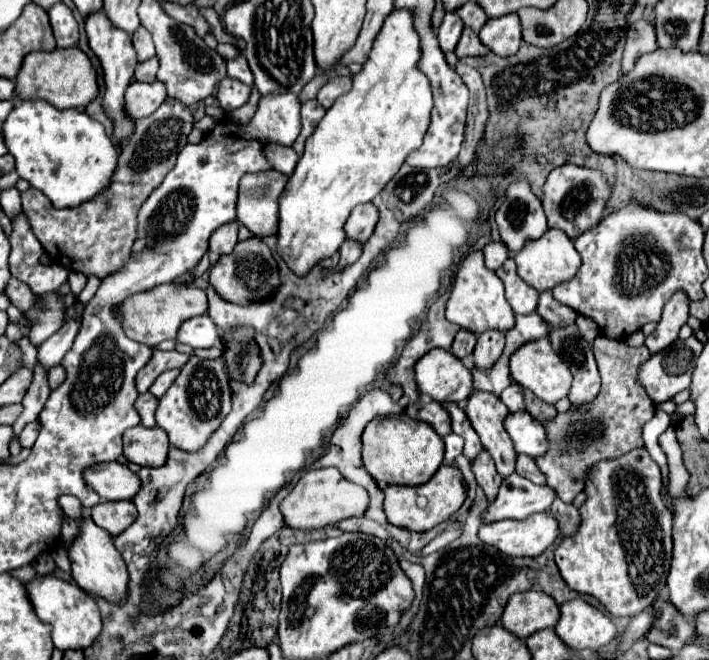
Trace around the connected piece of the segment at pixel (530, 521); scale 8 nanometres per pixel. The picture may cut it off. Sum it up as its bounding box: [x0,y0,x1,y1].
[477,513,559,557]

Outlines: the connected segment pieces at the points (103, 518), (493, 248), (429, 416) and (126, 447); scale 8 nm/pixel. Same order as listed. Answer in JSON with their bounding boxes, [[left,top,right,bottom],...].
[[91,501,137,537],[483,241,509,271],[417,401,451,437],[123,425,169,467]]

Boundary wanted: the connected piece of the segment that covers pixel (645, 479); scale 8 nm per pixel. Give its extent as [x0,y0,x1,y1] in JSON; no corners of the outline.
[555,449,673,617]

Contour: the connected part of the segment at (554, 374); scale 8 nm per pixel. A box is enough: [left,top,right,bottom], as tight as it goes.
[509,337,573,403]

